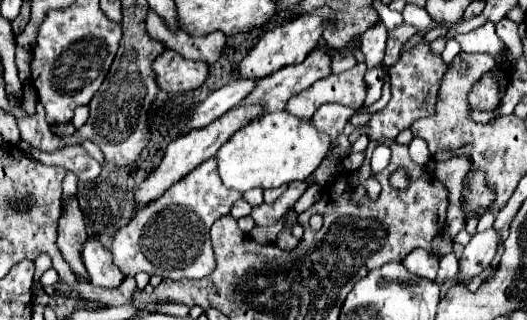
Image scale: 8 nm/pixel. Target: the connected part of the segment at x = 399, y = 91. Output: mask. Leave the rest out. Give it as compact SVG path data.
M421 37L415 47L411 47L409 51L405 51L401 55L401 59L389 69L389 81L391 81L391 99L385 105L385 109L377 111L371 115L369 123L365 125L365 129L361 131L353 131L349 135L349 141L353 143L357 137L367 135L371 141L379 141L379 139L395 139L399 131L407 129L413 125L413 121L421 119L421 117L429 117L435 111L435 97L439 91L439 81L445 73L447 65L443 63L441 57L435 57L429 49L429 43Z

